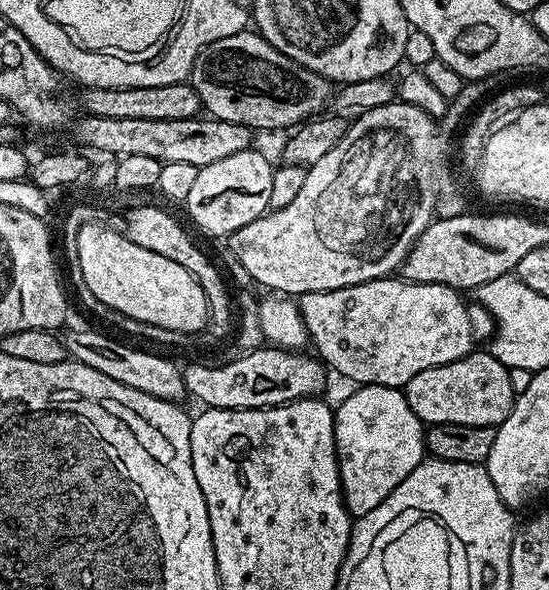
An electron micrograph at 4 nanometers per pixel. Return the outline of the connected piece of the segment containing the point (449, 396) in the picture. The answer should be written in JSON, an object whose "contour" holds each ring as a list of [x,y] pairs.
{"contour":[[[472,350],[470,355],[461,357],[457,361],[449,361],[449,365],[437,365],[433,369],[425,369],[425,373],[417,373],[413,381],[409,381],[405,394],[409,401],[409,409],[417,413],[417,417],[424,425],[433,423],[448,423],[449,425],[485,425],[498,427],[509,417],[515,404],[515,390],[511,384],[511,373],[508,367],[501,365],[495,356],[486,350]]]}

